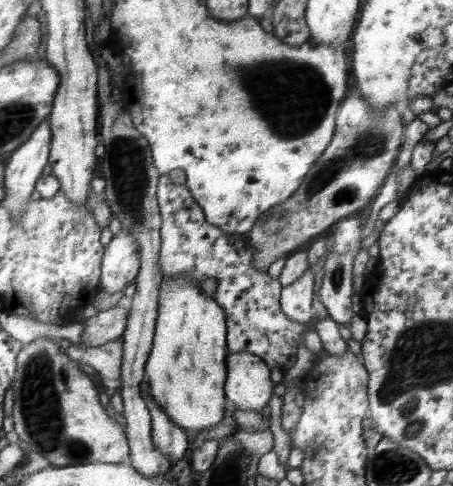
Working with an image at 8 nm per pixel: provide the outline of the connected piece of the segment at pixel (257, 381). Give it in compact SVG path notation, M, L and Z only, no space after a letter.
M249 352L232 353L227 358L227 397L236 408L262 412L272 396L270 368L259 356Z

